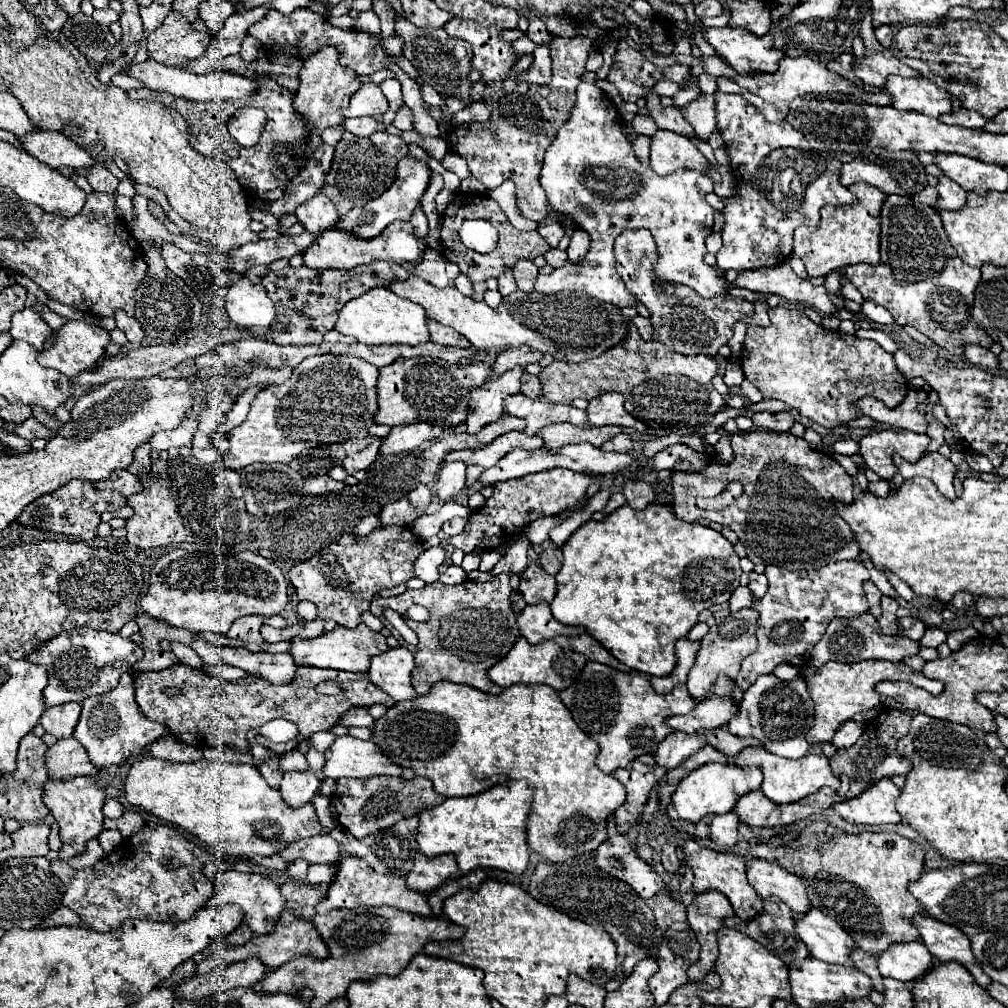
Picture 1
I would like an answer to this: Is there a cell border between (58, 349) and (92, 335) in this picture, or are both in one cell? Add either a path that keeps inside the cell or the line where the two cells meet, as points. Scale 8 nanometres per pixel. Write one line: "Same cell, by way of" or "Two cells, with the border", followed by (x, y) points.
Same cell, by way of (60, 345), (69, 341)

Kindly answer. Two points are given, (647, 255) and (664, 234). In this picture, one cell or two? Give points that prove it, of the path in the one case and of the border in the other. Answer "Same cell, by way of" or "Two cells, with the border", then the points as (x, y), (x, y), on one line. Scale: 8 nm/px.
Two cells, with the border (633, 229), (646, 228), (653, 235), (659, 253), (656, 275), (658, 279), (662, 279)

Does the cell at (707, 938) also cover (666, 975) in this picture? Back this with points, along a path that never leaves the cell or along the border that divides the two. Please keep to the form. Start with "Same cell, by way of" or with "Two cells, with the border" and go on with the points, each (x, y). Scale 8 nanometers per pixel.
Two cells, with the border (686, 921), (689, 923), (700, 944), (699, 959), (693, 962), (687, 970), (687, 976), (690, 981)

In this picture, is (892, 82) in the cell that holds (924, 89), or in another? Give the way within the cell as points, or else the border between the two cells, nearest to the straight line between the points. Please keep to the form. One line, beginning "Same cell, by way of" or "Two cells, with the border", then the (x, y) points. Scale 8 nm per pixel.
Same cell, by way of (901, 98)

